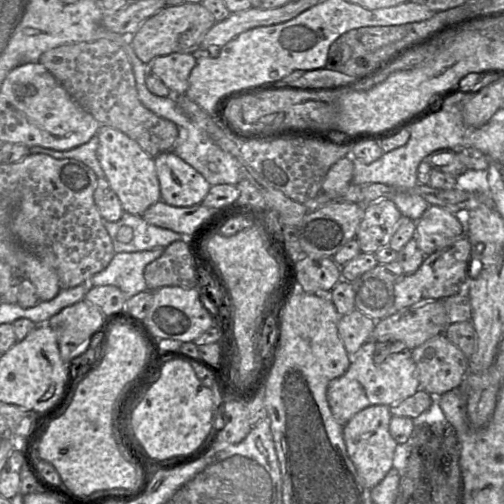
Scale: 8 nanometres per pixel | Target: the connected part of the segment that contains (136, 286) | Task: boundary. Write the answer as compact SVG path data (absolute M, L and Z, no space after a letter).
M157 246L152 250L133 253L115 253L110 264L103 271L95 274L89 285L116 286L127 299L140 292L147 291L144 279L145 267L159 258L165 247Z

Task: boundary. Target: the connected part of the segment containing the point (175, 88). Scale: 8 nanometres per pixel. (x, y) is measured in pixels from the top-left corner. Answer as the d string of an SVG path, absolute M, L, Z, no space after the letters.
M171 53L155 58L149 64L149 69L170 89L173 96L180 96L189 87L189 76L196 62L194 54Z

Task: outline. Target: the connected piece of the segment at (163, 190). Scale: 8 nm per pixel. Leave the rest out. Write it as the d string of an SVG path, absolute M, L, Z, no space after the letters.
M172 151L154 158L161 200L175 207L201 204L211 185Z

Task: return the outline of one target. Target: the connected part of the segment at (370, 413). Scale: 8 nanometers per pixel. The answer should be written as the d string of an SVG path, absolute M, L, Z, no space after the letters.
M377 404L360 410L343 426L343 437L348 455L359 476L370 489L380 483L393 467L397 442L389 430L391 419L390 406Z

